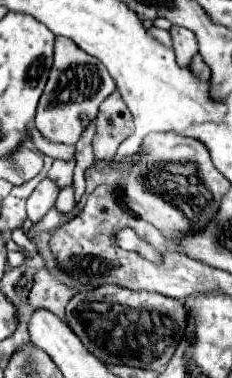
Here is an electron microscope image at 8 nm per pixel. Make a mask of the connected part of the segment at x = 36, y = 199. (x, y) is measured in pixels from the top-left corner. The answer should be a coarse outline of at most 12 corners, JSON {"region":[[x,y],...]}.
{"region":[[41,180],[26,202],[31,222],[39,222],[57,200],[57,186]]}

